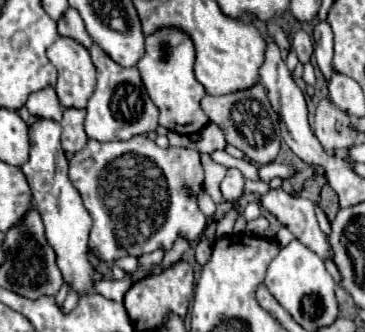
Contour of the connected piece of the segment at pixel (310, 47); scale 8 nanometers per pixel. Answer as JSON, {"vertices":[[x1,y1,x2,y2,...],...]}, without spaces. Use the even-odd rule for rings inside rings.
{"vertices":[[298,30,298,32,296,32,296,36,294,36,294,40,292,40,292,48,296,50,300,64,310,62,312,52,314,52,314,44,312,44,312,38,310,38,304,30]]}

